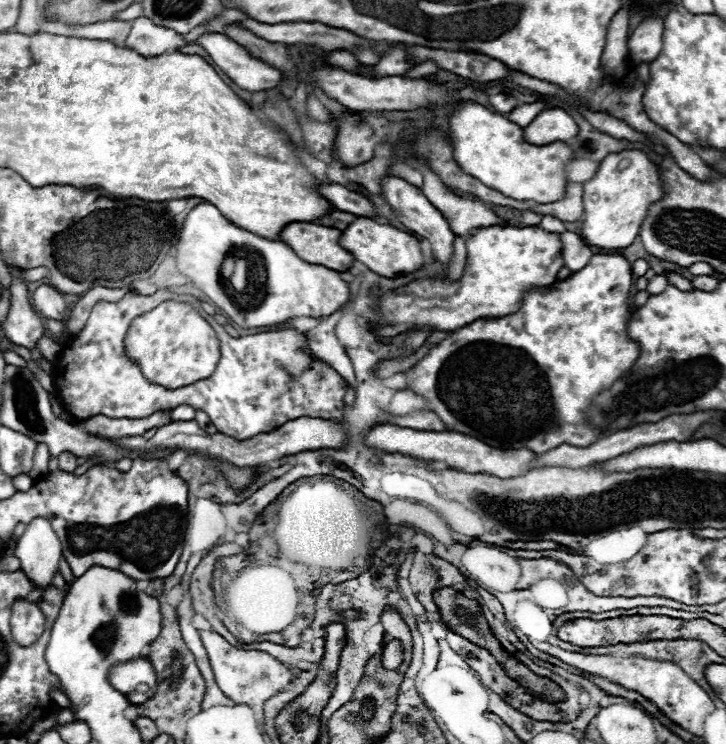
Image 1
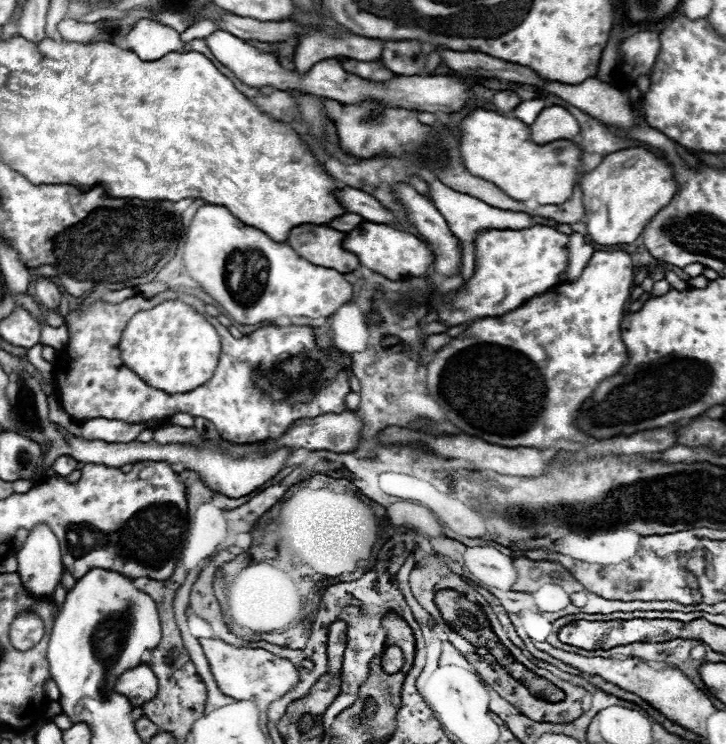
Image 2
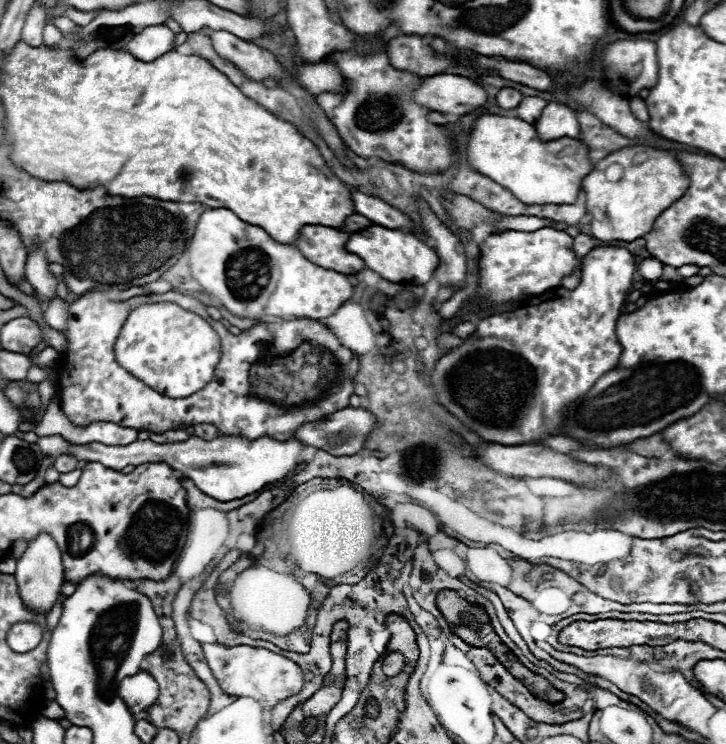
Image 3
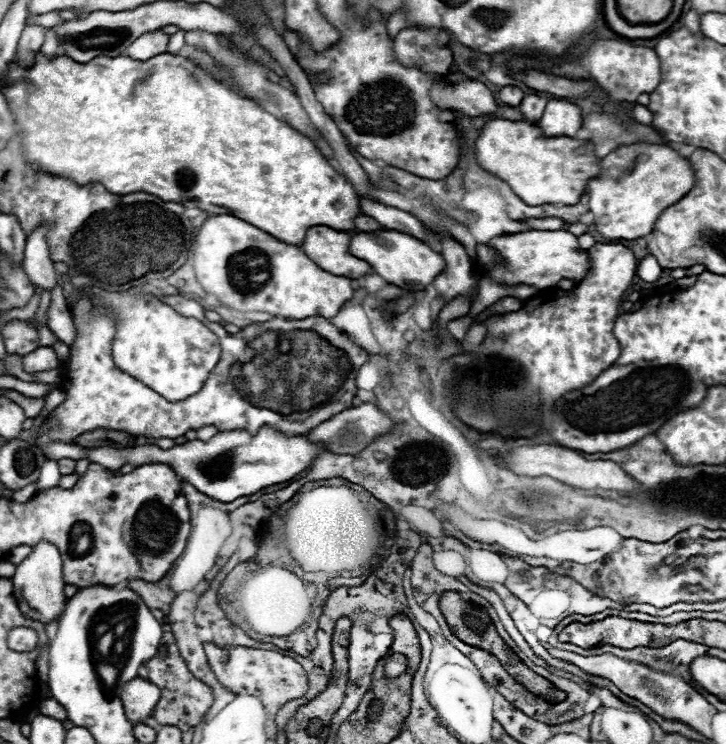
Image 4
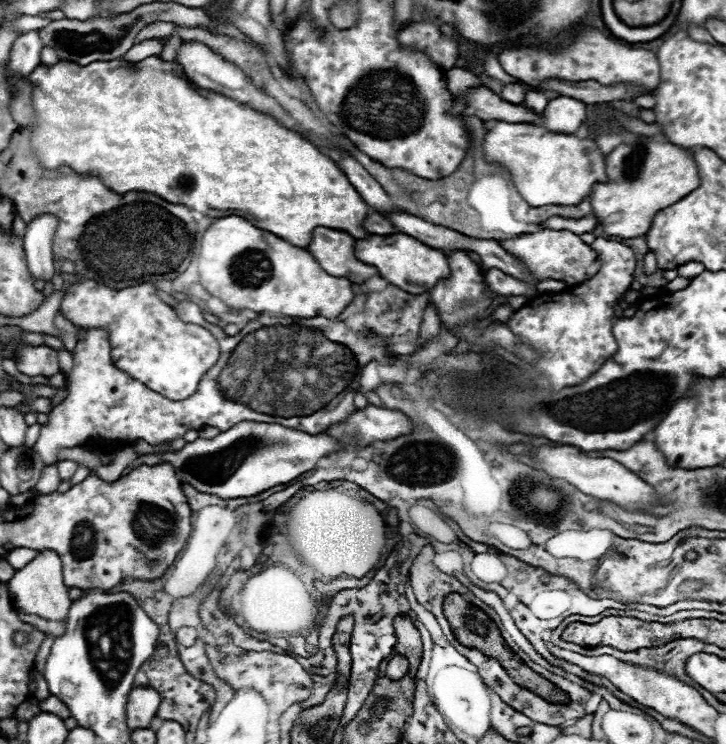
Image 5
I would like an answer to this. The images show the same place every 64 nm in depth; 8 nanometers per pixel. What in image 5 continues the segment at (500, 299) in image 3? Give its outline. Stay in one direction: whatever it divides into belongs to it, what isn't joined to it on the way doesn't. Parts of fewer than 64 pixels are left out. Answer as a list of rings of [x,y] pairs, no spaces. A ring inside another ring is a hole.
[[[540,230],[534,234],[522,234],[514,240],[500,240],[502,248],[506,248],[516,258],[524,260],[528,270],[536,280],[562,280],[570,286],[582,284],[584,280],[592,278],[600,270],[600,256],[592,246],[584,244],[582,238],[568,230]]]

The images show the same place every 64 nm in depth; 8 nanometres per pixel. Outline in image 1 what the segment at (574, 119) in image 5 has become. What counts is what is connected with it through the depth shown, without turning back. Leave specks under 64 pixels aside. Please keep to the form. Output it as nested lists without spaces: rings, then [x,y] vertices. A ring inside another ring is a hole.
[[[550,108],[540,112],[526,128],[524,138],[530,144],[546,146],[552,142],[568,142],[578,134],[578,124],[562,108]]]

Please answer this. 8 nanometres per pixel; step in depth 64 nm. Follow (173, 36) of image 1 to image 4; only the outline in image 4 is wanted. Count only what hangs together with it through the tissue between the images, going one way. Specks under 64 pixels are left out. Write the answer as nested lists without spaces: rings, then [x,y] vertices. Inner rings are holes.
[[[146,32],[126,48],[126,56],[134,60],[148,60],[156,54],[164,54],[166,46],[168,46],[168,34]]]

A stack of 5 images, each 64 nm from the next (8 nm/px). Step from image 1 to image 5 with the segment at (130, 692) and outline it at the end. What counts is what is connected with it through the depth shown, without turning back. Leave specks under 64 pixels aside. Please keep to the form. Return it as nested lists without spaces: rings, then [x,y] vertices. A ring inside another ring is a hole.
[[[140,686],[130,690],[128,694],[128,704],[126,704],[126,718],[128,718],[128,728],[148,728],[152,718],[156,716],[160,704],[160,694],[150,688],[150,686]]]

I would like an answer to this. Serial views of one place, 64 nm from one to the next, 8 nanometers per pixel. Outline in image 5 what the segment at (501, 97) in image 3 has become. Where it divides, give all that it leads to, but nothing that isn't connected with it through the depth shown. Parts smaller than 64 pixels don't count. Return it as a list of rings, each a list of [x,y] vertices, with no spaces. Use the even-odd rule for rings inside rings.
[[[516,82],[516,84],[506,84],[500,96],[502,96],[506,102],[510,102],[510,104],[522,104],[524,98],[526,98],[526,90],[524,90],[524,86],[522,86],[520,82]]]

